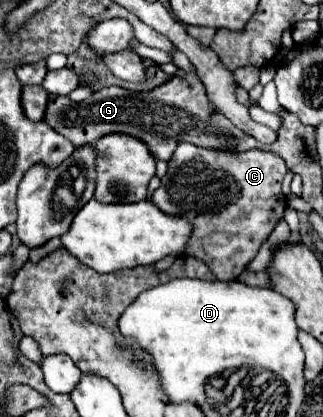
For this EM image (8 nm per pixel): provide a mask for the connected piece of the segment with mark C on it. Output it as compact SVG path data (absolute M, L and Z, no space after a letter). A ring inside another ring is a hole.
M179 143L177 151L169 161L169 169L161 179L159 189L153 193L153 203L177 217L185 217L193 223L193 235L187 243L185 253L201 259L219 281L233 281L237 279L249 261L257 255L259 247L267 241L275 225L283 219L283 211L287 199L281 191L281 181L287 173L287 165L283 159L269 151L245 151L245 153L231 153L231 151L215 151L215 149L201 149L191 143Z

